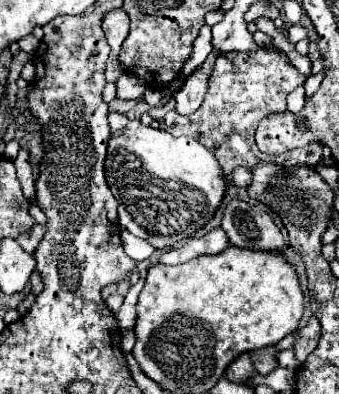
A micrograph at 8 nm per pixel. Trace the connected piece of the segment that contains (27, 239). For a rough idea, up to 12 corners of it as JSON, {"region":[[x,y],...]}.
{"region":[[37,224],[17,238],[25,252],[33,254],[47,226]]}

